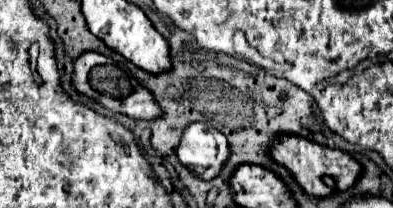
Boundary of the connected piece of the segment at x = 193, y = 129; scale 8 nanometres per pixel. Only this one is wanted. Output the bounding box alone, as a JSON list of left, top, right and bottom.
[178,124,230,180]

